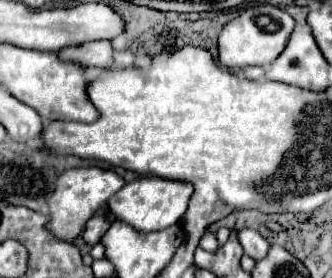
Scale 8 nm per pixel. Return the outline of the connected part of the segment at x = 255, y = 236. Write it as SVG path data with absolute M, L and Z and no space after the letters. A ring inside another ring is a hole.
M239 229L237 239L239 239L243 251L253 259L265 257L265 249L269 249L269 243L255 229Z

